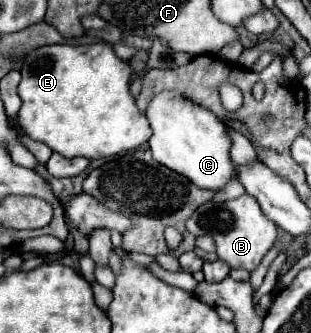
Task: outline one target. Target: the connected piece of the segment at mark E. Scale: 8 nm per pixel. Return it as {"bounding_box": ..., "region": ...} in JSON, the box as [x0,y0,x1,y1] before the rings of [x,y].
{"bounding_box":[16,42,150,160],"region":[[[98,42],[82,46],[70,46],[70,44],[42,46],[32,50],[24,58],[20,74],[22,80],[18,84],[18,96],[22,98],[22,106],[16,114],[16,124],[28,138],[50,146],[54,152],[66,158],[84,156],[92,160],[92,158],[104,158],[128,152],[148,142],[150,124],[146,116],[138,110],[134,98],[130,96],[132,66],[120,60],[110,44]]]}

